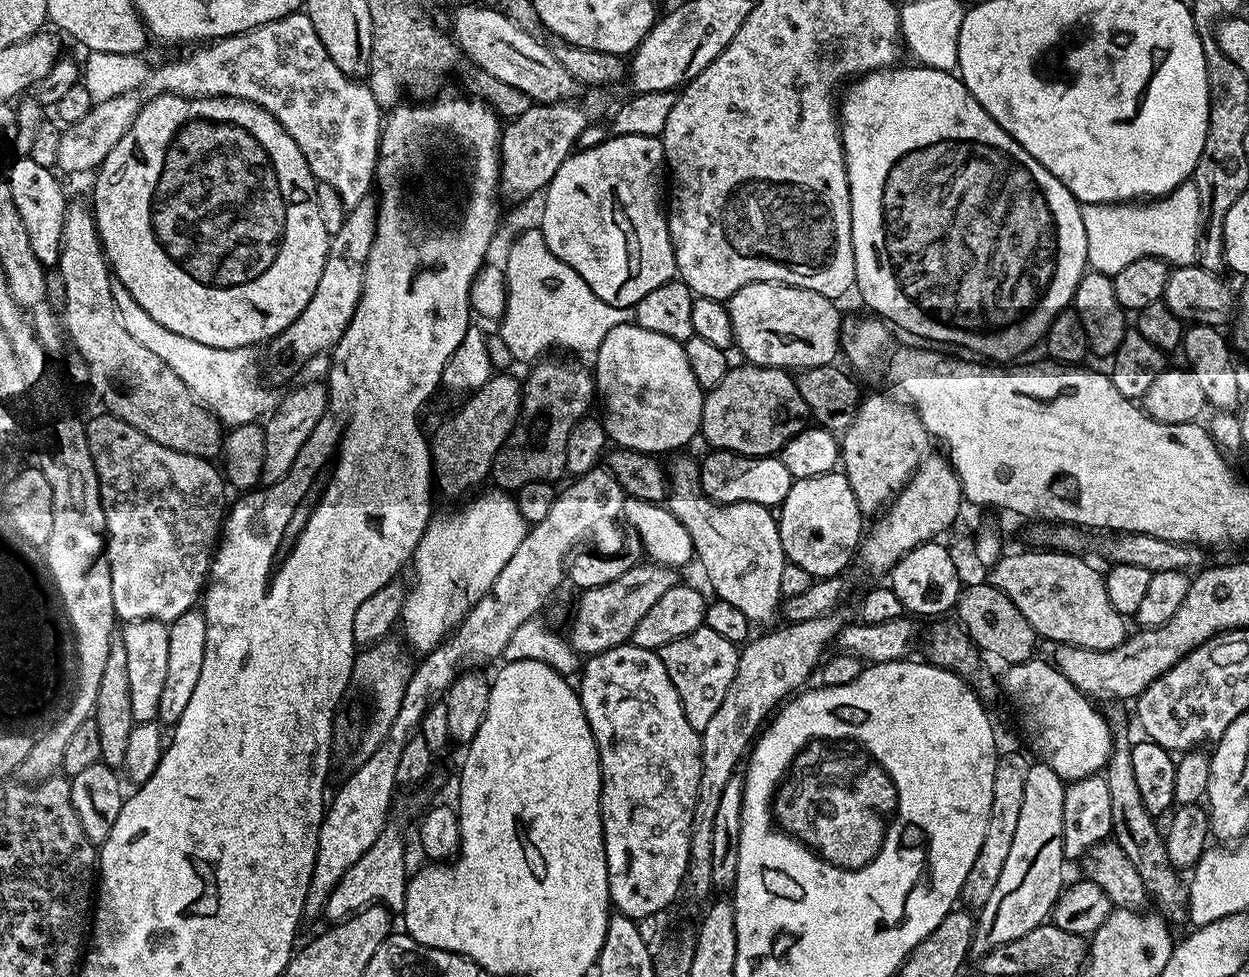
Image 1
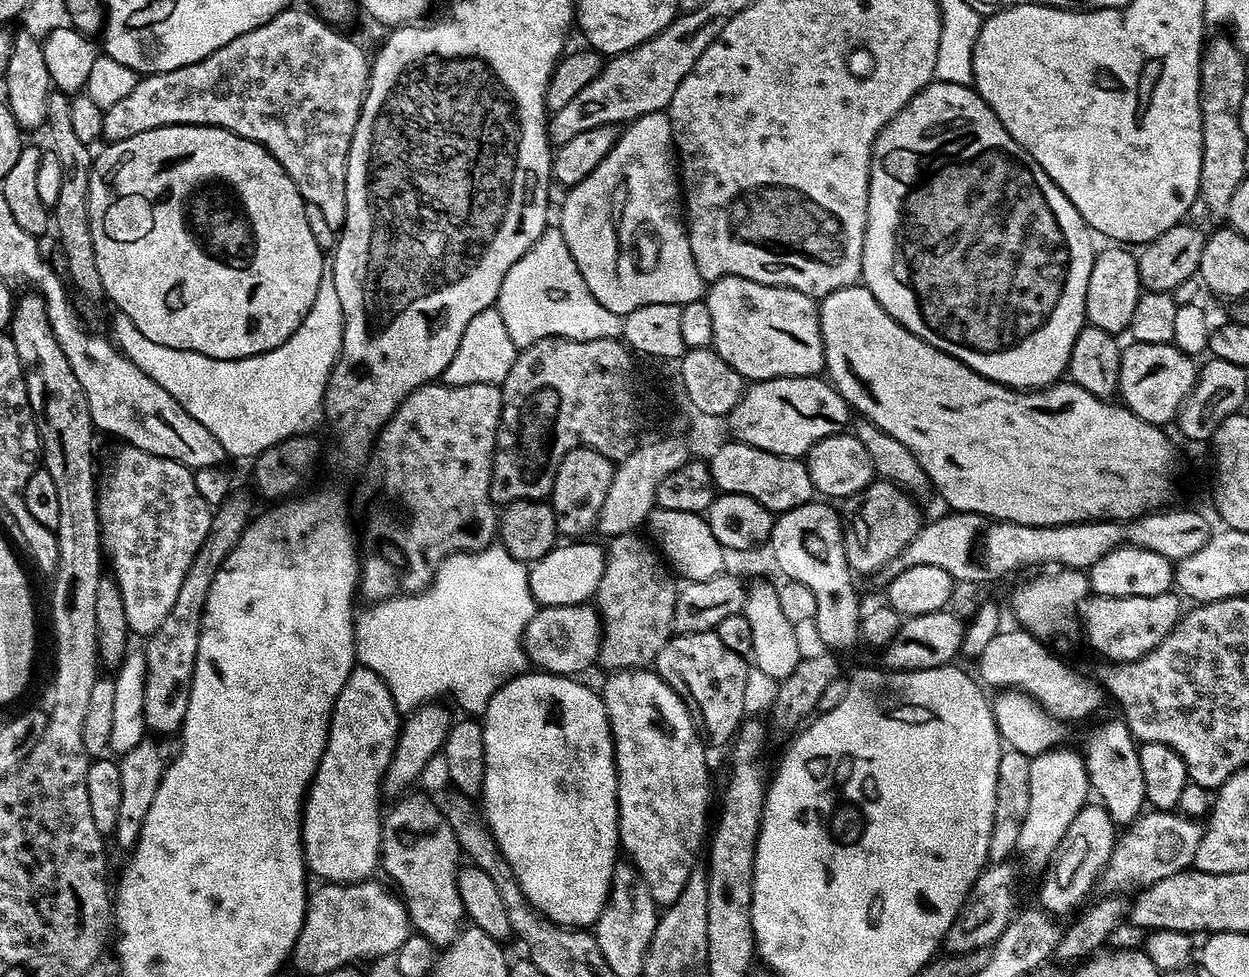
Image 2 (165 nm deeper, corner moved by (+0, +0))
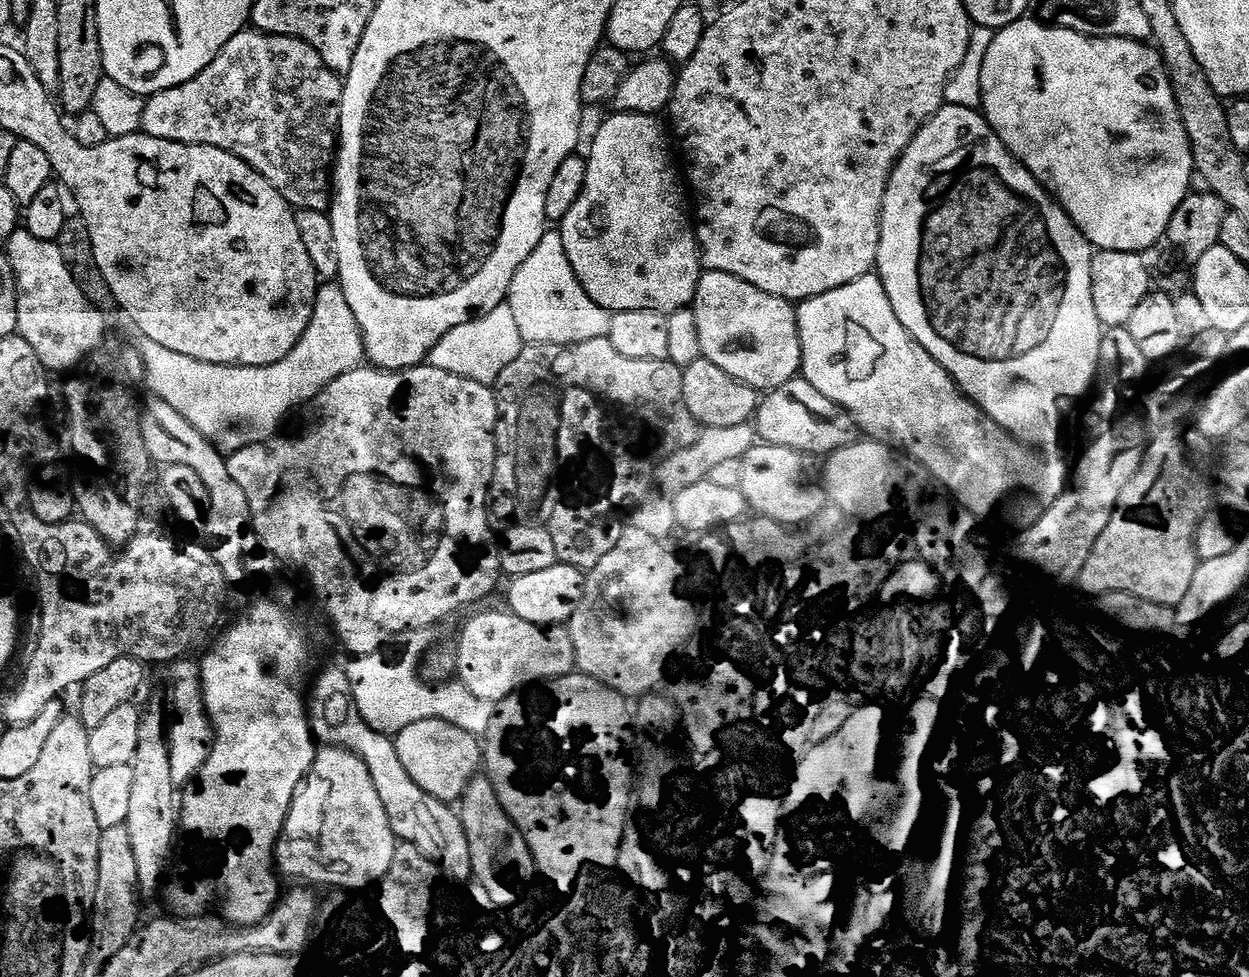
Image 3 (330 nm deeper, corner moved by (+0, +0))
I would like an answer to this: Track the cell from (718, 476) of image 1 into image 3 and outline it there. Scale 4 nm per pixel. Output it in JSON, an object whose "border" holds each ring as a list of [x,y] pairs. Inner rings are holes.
{"border":[[[753,442],[750,450],[738,461],[738,486],[744,495],[745,505],[755,515],[777,520],[780,524],[800,526],[811,521],[822,503],[822,488],[808,469],[809,457],[790,446]]]}

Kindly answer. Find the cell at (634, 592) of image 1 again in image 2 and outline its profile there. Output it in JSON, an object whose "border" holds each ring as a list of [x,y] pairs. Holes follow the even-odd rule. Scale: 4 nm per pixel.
{"border":[[[591,603],[549,608],[540,606],[524,631],[524,649],[529,661],[539,671],[575,677],[580,674],[576,672],[584,672],[599,661],[601,631],[600,613]]]}

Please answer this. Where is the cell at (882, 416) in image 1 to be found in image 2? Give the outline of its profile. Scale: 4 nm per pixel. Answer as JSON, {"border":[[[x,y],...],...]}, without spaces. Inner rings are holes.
{"border":[[[873,479],[862,491],[847,501],[848,513],[843,513],[845,560],[853,573],[874,574],[890,558],[894,558],[918,534],[922,527],[920,508],[909,493],[889,480]]]}

